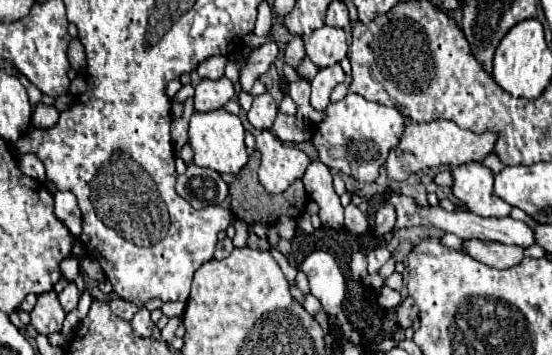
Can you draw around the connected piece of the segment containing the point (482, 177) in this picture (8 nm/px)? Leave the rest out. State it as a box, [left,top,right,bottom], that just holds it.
[451,162,511,218]

